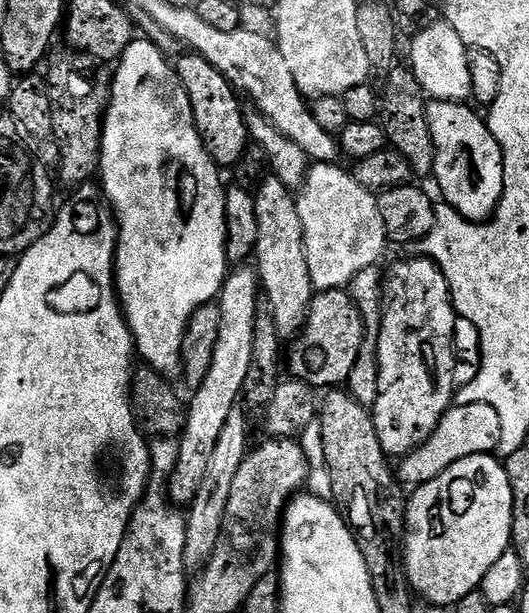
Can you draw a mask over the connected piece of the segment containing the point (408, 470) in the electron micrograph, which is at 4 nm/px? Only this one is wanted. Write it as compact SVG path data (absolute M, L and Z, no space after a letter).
M477 403L463 407L451 406L450 410L443 415L440 425L432 433L432 437L428 437L428 441L415 451L401 456L399 463L402 464L397 464L396 467L398 481L411 488L419 487L421 483L427 483L440 477L440 473L444 473L444 469L456 465L456 461L460 461L464 457L497 452L501 436L500 417L496 414L496 409L492 409L492 405Z

